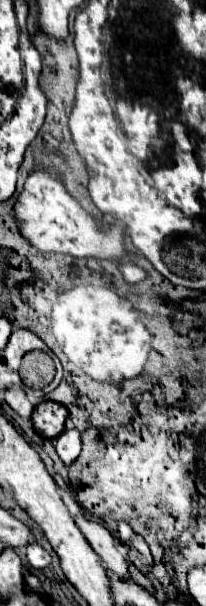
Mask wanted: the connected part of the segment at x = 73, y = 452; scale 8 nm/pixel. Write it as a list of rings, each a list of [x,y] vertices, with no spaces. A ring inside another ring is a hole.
[[[72,428],[72,430],[64,430],[64,434],[60,434],[56,440],[54,440],[54,448],[60,456],[60,460],[70,466],[78,456],[80,456],[80,434]]]

